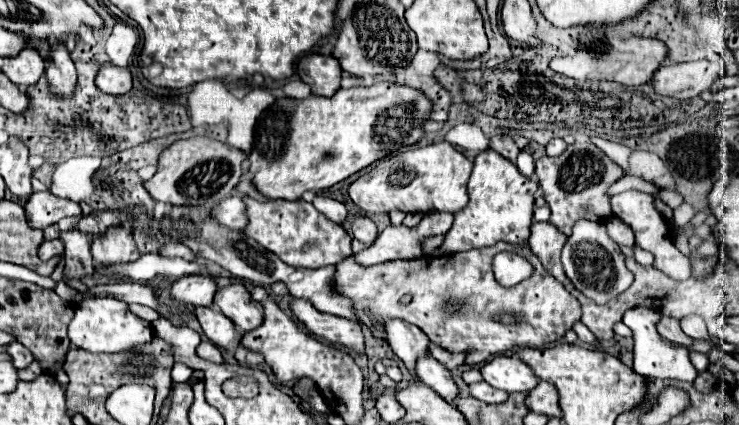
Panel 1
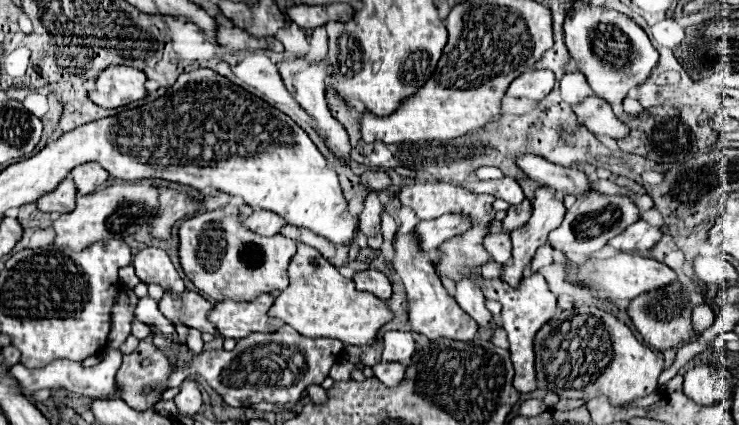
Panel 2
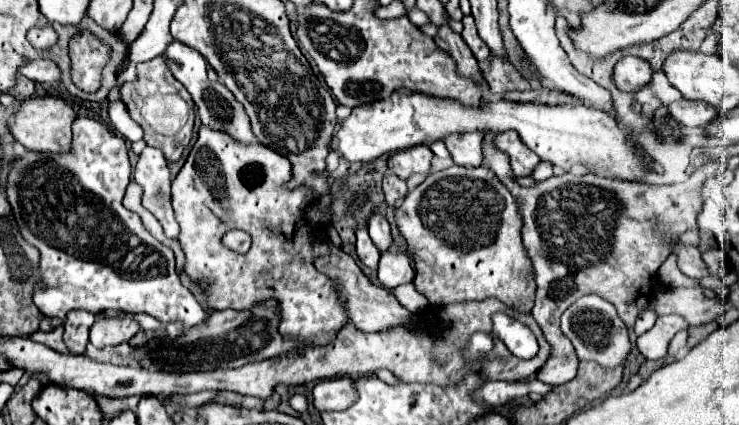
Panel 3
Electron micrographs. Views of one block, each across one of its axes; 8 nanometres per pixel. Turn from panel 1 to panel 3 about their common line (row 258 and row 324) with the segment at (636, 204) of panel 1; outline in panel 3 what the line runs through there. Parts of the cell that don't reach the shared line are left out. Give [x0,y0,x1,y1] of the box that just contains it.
[638,316,688,360]

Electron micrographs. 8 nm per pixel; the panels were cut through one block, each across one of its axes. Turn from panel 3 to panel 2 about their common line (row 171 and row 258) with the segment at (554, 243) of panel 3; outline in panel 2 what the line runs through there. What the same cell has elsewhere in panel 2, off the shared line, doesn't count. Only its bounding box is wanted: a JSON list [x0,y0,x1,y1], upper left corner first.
[484,234,512,264]

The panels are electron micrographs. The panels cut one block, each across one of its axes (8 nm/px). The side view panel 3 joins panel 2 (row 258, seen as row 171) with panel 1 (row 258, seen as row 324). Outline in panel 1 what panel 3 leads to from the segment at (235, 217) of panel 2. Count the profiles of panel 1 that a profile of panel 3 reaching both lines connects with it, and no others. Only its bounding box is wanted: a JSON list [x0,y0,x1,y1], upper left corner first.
[246,198,352,268]

